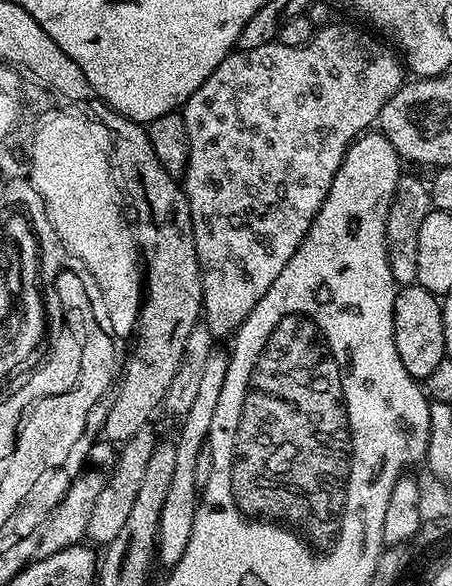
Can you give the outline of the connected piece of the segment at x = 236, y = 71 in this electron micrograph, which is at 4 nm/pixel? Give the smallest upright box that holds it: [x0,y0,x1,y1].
[183,24,403,339]

